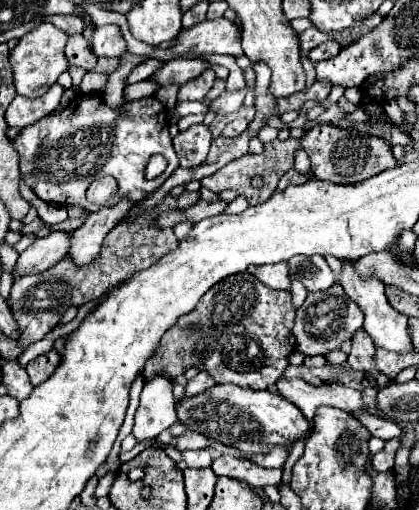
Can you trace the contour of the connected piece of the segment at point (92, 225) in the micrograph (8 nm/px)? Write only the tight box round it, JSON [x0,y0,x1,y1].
[69,199,131,265]

